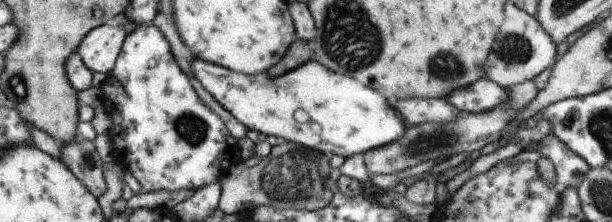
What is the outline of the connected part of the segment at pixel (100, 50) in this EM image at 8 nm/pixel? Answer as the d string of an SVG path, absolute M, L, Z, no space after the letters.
M120 22L103 24L84 37L77 52L94 73L109 75L116 67L127 37L128 31Z

